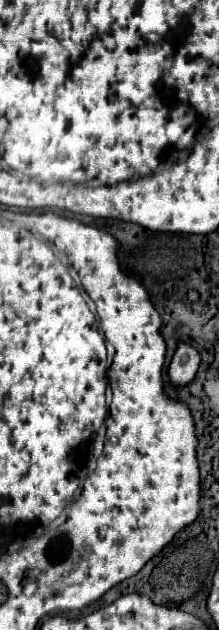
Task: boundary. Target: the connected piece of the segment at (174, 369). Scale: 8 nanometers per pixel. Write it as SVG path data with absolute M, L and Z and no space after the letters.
M178 343L178 349L172 357L172 363L170 363L170 381L176 383L176 385L188 385L196 371L198 371L198 365L200 365L200 353L196 351L194 345L190 343Z

